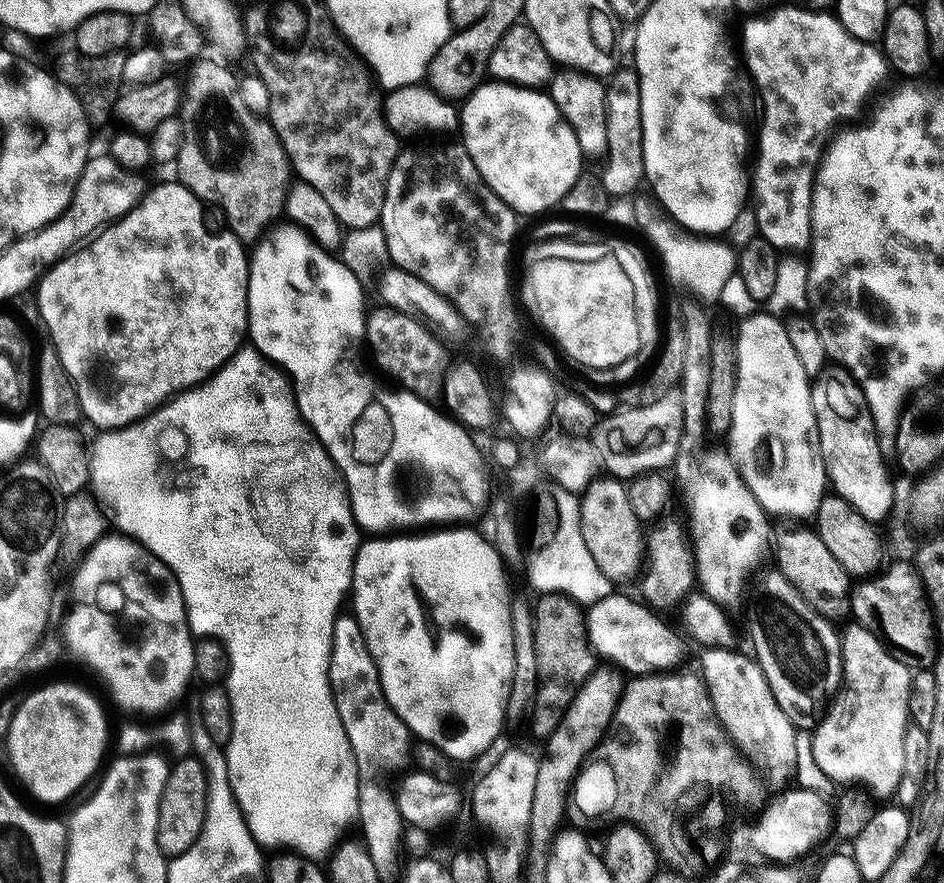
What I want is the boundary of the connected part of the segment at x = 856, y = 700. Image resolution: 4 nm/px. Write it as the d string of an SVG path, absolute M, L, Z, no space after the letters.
M855 622L849 623L848 629L843 629L840 637L840 657L844 659L844 675L840 686L836 690L836 695L832 697L826 711L821 715L820 723L816 725L812 732L812 745L814 746L814 762L818 762L818 767L822 769L822 774L826 774L828 779L840 784L861 784L864 788L869 788L876 796L895 797L899 788L899 782L903 778L903 740L906 738L906 732L910 725L908 715L908 703L910 702L910 690L913 673L898 658L894 658L882 646L879 635L875 631L861 627Z

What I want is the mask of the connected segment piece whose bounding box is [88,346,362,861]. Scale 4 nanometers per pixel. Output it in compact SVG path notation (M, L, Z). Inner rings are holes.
M251 346L240 347L203 384L181 392L179 396L161 404L156 411L127 424L125 428L110 428L97 436L100 437L90 444L88 457L88 483L95 499L106 512L108 507L107 515L110 520L112 515L117 533L135 540L173 572L181 587L184 615L188 617L188 631L193 637L207 634L211 639L221 641L228 650L226 691L232 703L234 718L232 737L226 745L228 777L250 834L265 849L293 850L315 861L319 861L320 856L327 857L345 835L348 823L352 824L357 819L359 810L359 775L356 772L355 756L351 752L338 710L335 709L331 682L328 680L331 638L337 617L342 612L340 603L343 600L345 603L352 587L352 567L356 561L356 551L362 543L362 529L352 513L344 475L302 418L288 378Z

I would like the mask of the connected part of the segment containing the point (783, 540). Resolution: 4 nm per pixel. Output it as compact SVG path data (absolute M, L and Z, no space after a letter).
M784 528L775 533L775 567L786 578L790 578L802 598L810 606L814 606L816 612L829 618L837 618L843 612L845 615L850 608L850 577L842 562L838 562L838 558L834 558L830 550L826 550L826 542L822 542L819 531L809 528Z

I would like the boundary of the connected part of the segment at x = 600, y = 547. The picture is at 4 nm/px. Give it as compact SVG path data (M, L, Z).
M616 478L604 479L608 480L593 479L579 497L580 529L586 550L590 550L594 562L598 562L609 580L619 582L630 579L636 566L641 565L646 536L642 531L642 521L636 517L634 510L630 510L627 487L619 484Z

